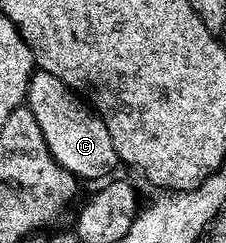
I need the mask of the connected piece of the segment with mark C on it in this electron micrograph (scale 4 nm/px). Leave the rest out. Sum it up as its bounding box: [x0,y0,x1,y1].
[25,71,119,179]

